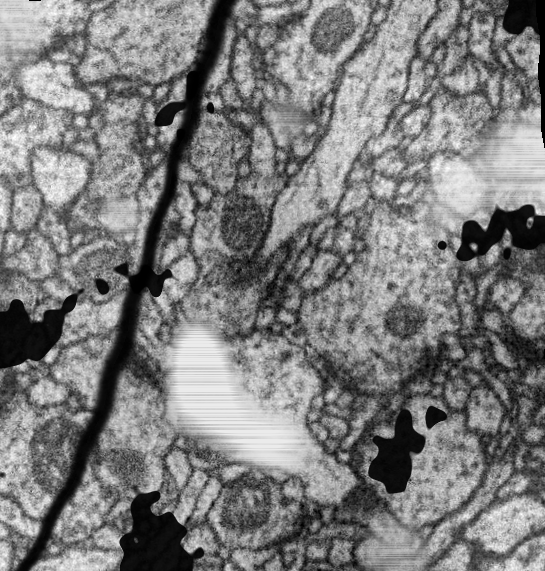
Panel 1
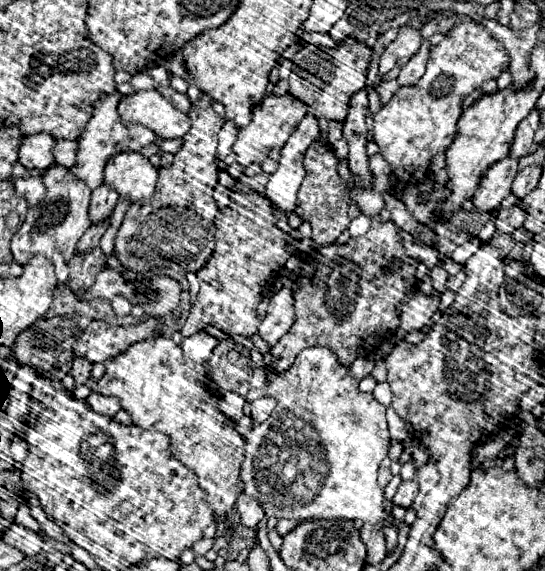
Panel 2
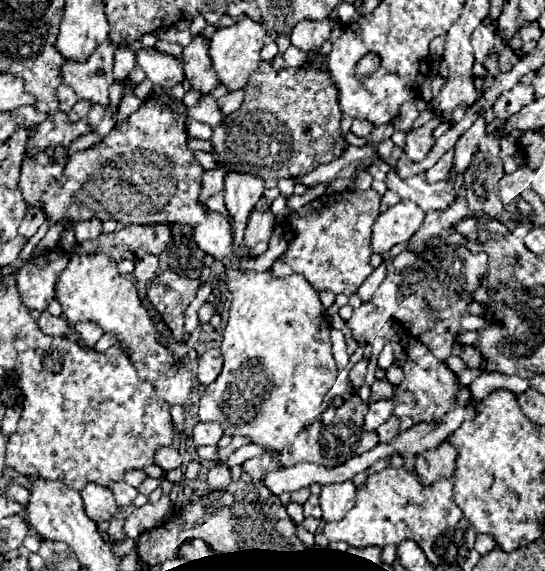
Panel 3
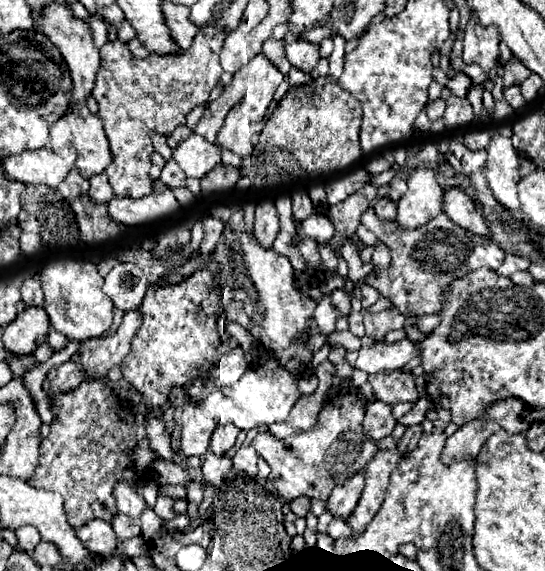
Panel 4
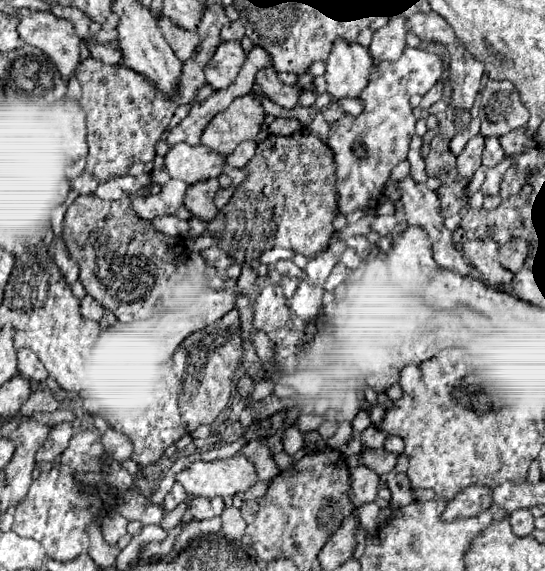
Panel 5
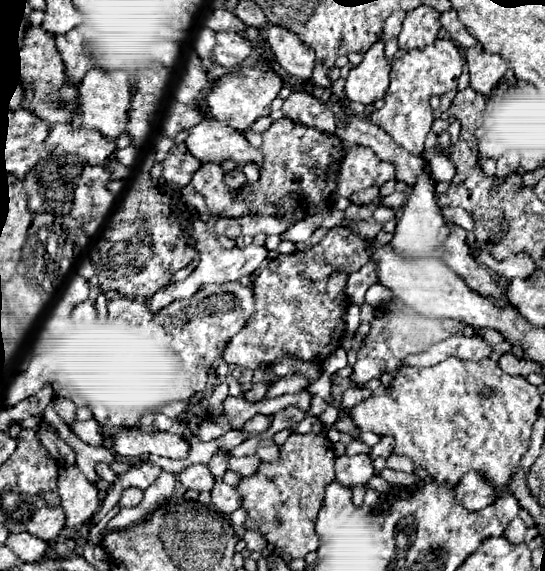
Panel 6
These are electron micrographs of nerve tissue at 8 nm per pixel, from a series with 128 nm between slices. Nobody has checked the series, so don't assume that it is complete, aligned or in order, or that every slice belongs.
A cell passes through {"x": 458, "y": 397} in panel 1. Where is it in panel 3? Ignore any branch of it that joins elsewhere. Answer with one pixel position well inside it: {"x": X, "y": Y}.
{"x": 539, "y": 409}

